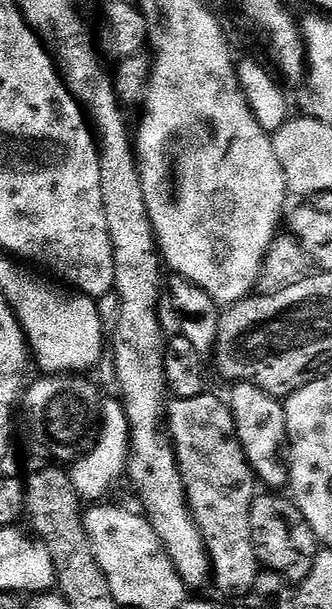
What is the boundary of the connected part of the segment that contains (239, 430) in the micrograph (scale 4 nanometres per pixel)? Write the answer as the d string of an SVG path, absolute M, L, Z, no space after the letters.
M236 384L233 387L230 407L236 423L236 442L244 451L257 481L268 490L284 490L290 484L290 457L286 410L277 397L266 394L253 384Z

